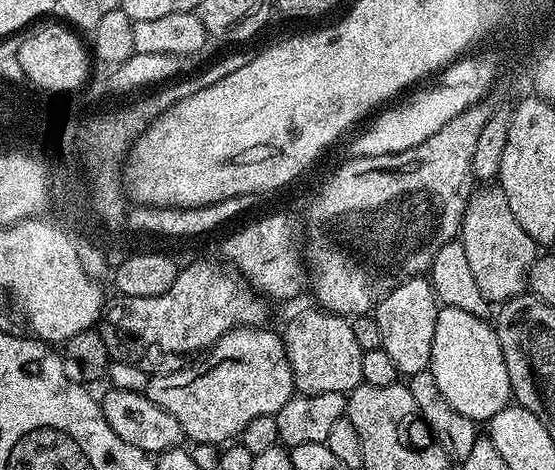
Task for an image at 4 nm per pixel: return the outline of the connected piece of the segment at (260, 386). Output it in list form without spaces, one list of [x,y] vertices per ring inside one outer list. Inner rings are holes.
[[[240,328],[231,330],[221,340],[217,340],[210,350],[206,351],[194,364],[184,365],[181,370],[171,374],[157,374],[148,377],[146,396],[153,400],[177,424],[181,424],[184,435],[192,443],[214,442],[227,444],[238,439],[249,420],[257,420],[257,416],[276,414],[281,407],[296,393],[293,372],[289,364],[289,356],[285,352],[285,344],[278,333],[268,328]]]

